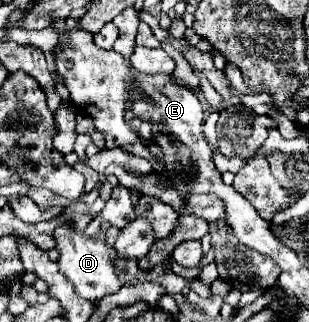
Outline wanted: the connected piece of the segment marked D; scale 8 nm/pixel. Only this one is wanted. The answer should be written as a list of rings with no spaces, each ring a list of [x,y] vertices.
[[[60,218],[56,220],[58,220],[58,226],[54,230],[54,240],[56,240],[56,252],[58,252],[58,268],[74,284],[74,290],[78,292],[78,296],[94,302],[98,298],[118,292],[122,284],[118,282],[112,268],[112,258],[116,252],[110,246],[106,246],[104,236],[98,234],[88,238],[84,236],[84,232],[74,230],[70,222],[60,222]]]

